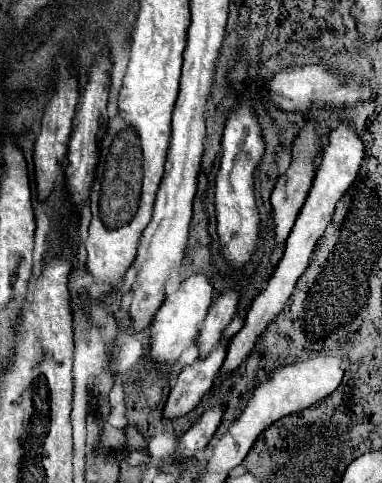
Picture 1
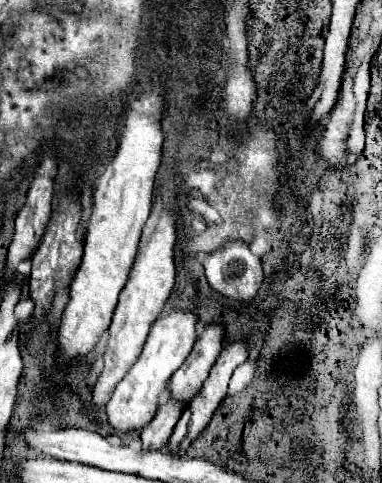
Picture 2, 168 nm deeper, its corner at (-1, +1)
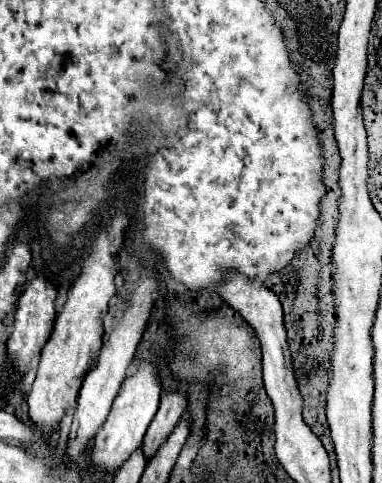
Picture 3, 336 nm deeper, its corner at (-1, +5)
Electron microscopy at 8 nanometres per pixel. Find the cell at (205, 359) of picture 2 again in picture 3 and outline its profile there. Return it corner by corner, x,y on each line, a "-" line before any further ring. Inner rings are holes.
167,390
161,396
159,412
155,414
155,418
149,424
149,430
143,438
143,448
145,448
145,452
149,452
149,458
153,458
157,448
165,442
165,438
175,428
175,424
183,418
185,410
187,410
187,392
185,390

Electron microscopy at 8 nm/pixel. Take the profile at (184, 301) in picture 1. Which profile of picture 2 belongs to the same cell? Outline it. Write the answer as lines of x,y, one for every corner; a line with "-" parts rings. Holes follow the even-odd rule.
167,310
155,320
139,360
133,364
127,376
117,384
109,404
105,406
107,422
113,430
127,434
127,432
145,428
145,424
153,420
159,408
161,392
167,388
171,374
185,362
185,358
189,356
195,344
195,338
197,338
195,322
197,322
195,314
185,312
185,310

